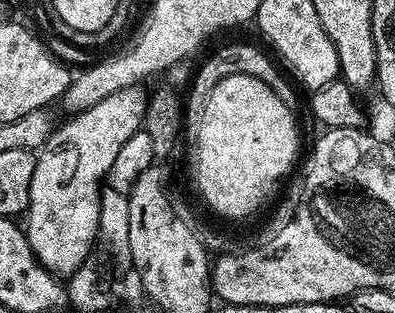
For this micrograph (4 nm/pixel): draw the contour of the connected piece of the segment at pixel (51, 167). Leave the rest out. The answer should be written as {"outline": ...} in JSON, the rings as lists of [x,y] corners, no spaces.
{"outline":[[[135,86],[133,88],[124,88],[104,98],[104,102],[96,102],[96,106],[92,106],[88,110],[79,112],[69,117],[67,124],[59,123],[55,127],[47,139],[46,144],[43,144],[36,156],[36,170],[32,174],[32,190],[30,191],[30,207],[24,213],[24,231],[26,240],[32,246],[34,256],[44,265],[46,269],[53,272],[59,278],[69,278],[77,268],[87,263],[91,259],[92,249],[96,244],[98,235],[98,219],[100,218],[101,194],[106,178],[106,171],[112,166],[112,161],[116,158],[116,153],[120,151],[120,146],[124,146],[124,142],[128,142],[128,138],[132,138],[132,134],[136,134],[143,127],[143,120],[146,117],[147,93],[141,92],[142,88]]]}

